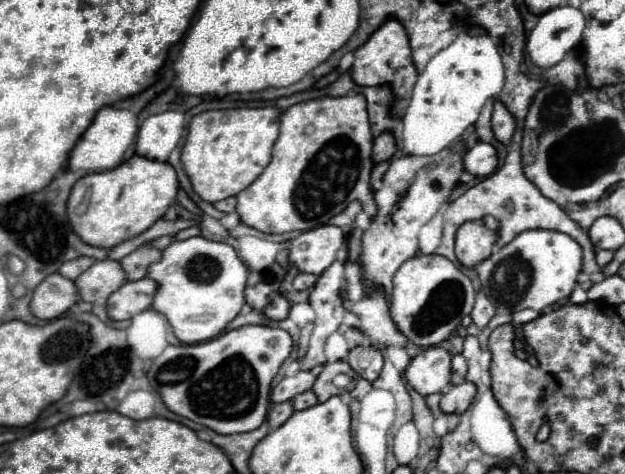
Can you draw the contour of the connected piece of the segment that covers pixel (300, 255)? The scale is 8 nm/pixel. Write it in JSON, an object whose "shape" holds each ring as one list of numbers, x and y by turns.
{"shape":[[319,226,291,240,289,258,293,264,297,264,301,272,311,272,319,276,335,262,337,250,343,246,345,234,339,226]]}

